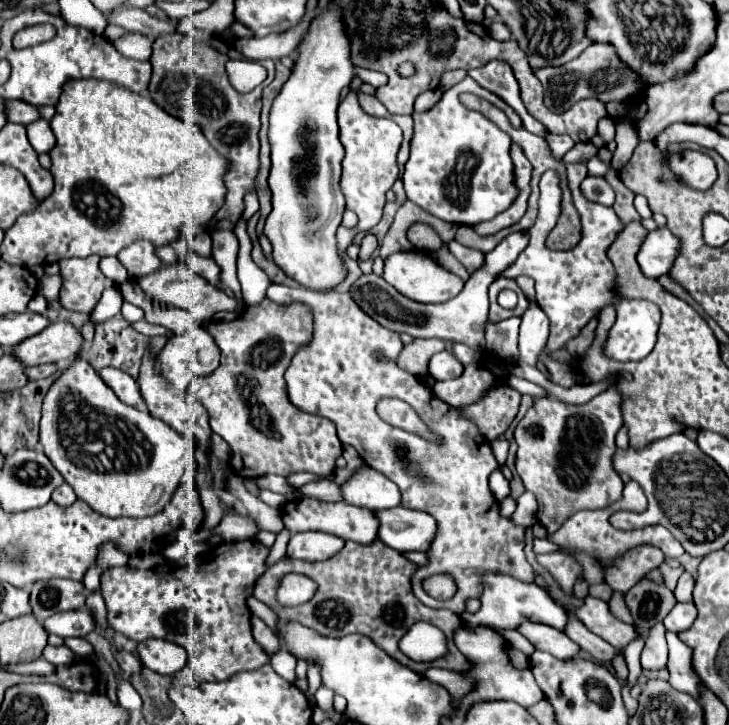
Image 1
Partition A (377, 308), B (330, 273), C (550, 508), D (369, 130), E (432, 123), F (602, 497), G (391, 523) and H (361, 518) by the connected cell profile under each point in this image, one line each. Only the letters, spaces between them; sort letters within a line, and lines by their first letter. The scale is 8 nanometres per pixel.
A
B
C F
D
E
G
H

